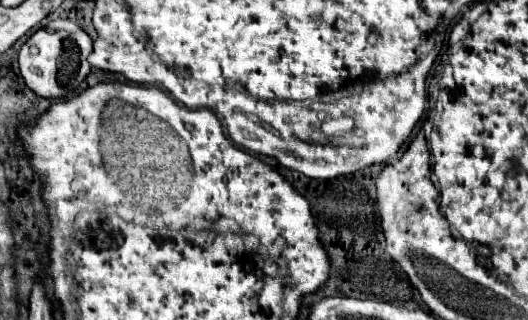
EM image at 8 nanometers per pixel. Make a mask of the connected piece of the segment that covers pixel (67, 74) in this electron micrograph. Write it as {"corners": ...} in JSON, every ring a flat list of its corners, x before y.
{"corners":[[52,20,48,22,44,28,40,28,38,32,34,32,28,42,22,46,20,50,20,72,22,78,26,80,26,86,38,94,40,98,62,98,62,94,74,94,86,80,86,76,90,74,90,64,88,64,88,56,92,52,92,40,90,36,76,26,70,20]]}

